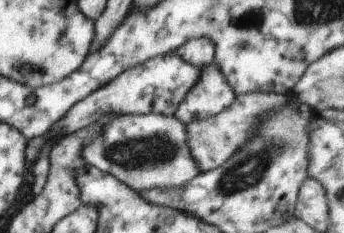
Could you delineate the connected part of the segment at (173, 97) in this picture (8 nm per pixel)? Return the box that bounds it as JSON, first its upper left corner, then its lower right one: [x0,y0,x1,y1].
[24,52,200,185]

